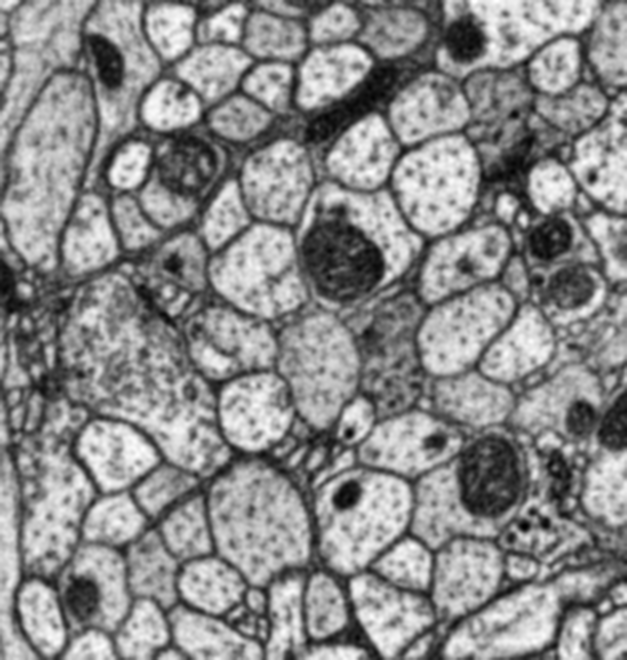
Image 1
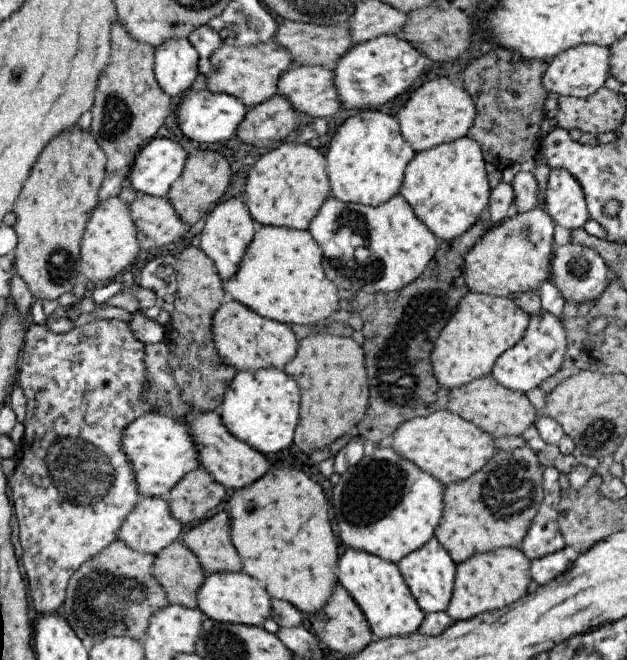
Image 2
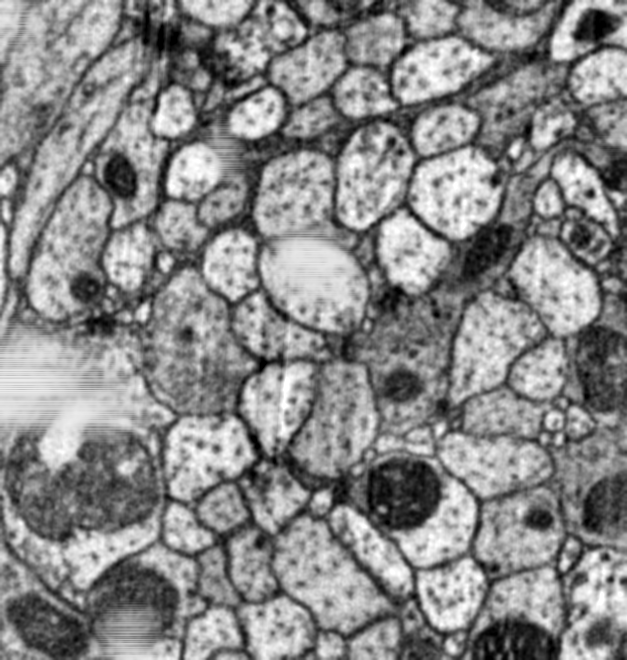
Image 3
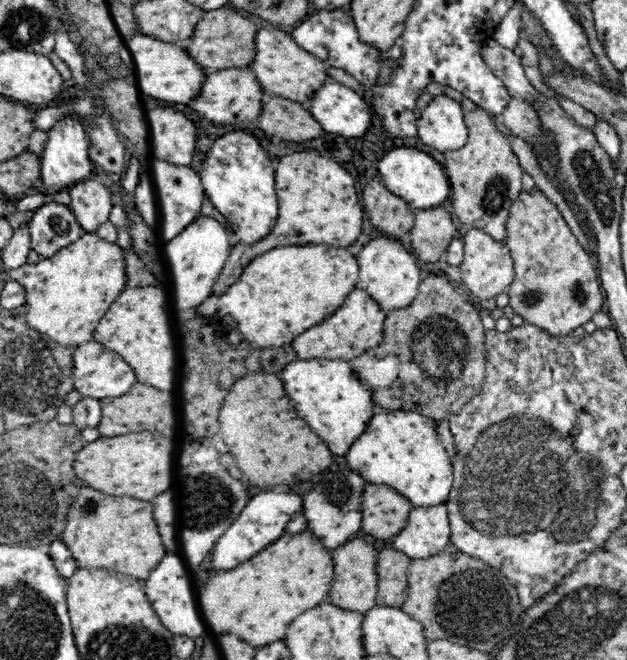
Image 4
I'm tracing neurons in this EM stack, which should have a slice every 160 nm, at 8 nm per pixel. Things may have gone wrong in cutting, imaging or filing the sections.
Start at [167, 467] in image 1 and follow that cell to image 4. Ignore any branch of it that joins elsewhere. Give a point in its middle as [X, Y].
[385, 511]

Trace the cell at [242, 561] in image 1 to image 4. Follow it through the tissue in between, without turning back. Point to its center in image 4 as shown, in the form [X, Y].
[257, 601]

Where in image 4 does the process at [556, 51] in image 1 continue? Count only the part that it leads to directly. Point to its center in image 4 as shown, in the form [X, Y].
[29, 77]

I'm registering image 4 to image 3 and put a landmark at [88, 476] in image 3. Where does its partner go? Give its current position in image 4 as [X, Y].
[533, 477]

